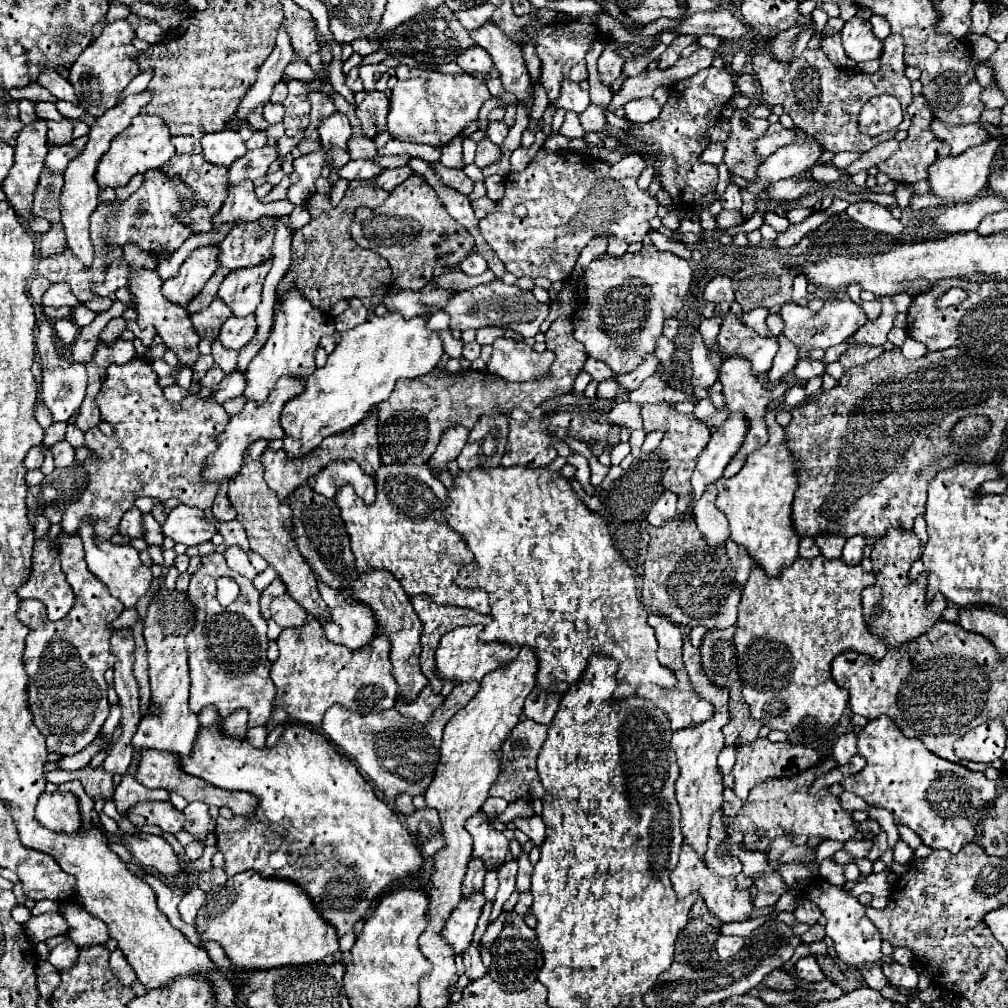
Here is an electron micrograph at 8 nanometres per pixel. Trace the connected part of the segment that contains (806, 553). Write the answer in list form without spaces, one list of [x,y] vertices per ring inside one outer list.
[[[801,538],[799,556],[801,558],[817,558],[819,556],[819,548],[815,546],[815,542],[811,538]]]

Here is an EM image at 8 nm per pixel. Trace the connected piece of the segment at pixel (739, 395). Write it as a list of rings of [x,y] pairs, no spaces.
[[[735,356],[733,360],[723,360],[723,366],[721,366],[721,370],[719,370],[719,380],[721,380],[721,384],[723,384],[723,396],[725,396],[725,400],[727,400],[727,410],[729,410],[729,412],[741,412],[741,414],[745,416],[747,424],[749,424],[747,436],[745,436],[745,440],[743,440],[743,446],[739,448],[739,452],[733,456],[733,460],[729,462],[729,466],[727,466],[725,472],[723,472],[725,478],[731,478],[731,476],[735,476],[735,474],[743,468],[747,456],[749,456],[753,450],[761,448],[761,446],[767,442],[767,424],[765,424],[765,418],[763,418],[763,416],[765,416],[765,410],[767,410],[767,404],[771,402],[771,396],[783,396],[788,389],[788,385],[782,381],[779,385],[775,386],[773,390],[767,390],[767,388],[765,388],[763,384],[759,384],[759,380],[751,374],[749,362],[747,362],[747,360],[741,360],[739,356]]]

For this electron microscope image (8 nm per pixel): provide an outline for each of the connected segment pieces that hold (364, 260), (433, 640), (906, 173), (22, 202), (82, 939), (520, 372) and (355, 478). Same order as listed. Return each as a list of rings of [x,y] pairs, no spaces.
[[[369,180],[361,182],[349,182],[347,192],[337,208],[329,206],[329,196],[313,194],[307,202],[307,210],[311,214],[311,222],[299,230],[293,232],[293,244],[291,244],[291,268],[283,276],[283,280],[277,286],[277,300],[275,310],[279,306],[281,296],[287,290],[299,290],[305,300],[311,300],[311,306],[317,308],[323,314],[331,314],[333,304],[337,304],[341,298],[359,298],[365,308],[383,304],[385,292],[391,288],[391,266],[385,262],[383,256],[361,248],[351,238],[351,224],[355,220],[355,212],[359,206],[373,208],[381,204],[389,196],[389,192],[375,188]]]
[[[415,596],[411,604],[423,622],[423,636],[421,636],[421,670],[427,676],[433,692],[441,692],[443,682],[435,676],[435,648],[441,636],[459,626],[473,626],[473,624],[489,624],[489,614],[479,614],[473,610],[457,608],[457,606],[437,606],[429,596]]]
[[[917,96],[913,98],[913,102],[909,104],[907,108],[909,116],[911,116],[911,128],[909,128],[909,136],[899,142],[899,150],[887,158],[885,162],[879,164],[879,172],[885,172],[891,180],[895,182],[907,182],[907,184],[915,184],[923,178],[927,178],[927,168],[939,160],[939,158],[945,158],[949,154],[949,144],[937,140],[931,132],[931,122],[933,122],[933,116],[929,112],[929,106],[925,104],[925,98],[923,96]]]
[[[37,118],[33,120],[31,124],[27,124],[19,136],[17,136],[17,144],[15,144],[15,164],[11,166],[7,178],[3,180],[1,188],[3,192],[7,194],[7,202],[15,208],[15,212],[19,216],[23,216],[25,220],[31,220],[33,214],[31,214],[31,202],[33,202],[33,190],[39,182],[39,174],[43,172],[43,160],[45,160],[45,154],[49,152],[49,146],[47,146],[47,138],[43,138],[47,134],[47,122],[43,118]]]
[[[67,902],[59,910],[63,918],[69,924],[69,938],[75,942],[75,946],[95,946],[95,944],[107,944],[109,930],[105,924],[93,916],[89,916],[87,910],[77,908],[73,902]]]
[[[501,336],[493,342],[493,356],[487,368],[495,376],[501,376],[509,382],[529,382],[547,378],[551,374],[553,362],[555,352],[545,350],[539,354],[525,342]]]
[[[353,462],[329,464],[327,468],[321,470],[321,474],[317,474],[313,480],[309,480],[309,486],[327,498],[335,498],[339,486],[345,486],[345,484],[351,484],[357,494],[363,494],[369,488],[369,500],[365,500],[365,504],[375,502],[375,498],[377,498],[375,478],[363,474],[361,468]]]

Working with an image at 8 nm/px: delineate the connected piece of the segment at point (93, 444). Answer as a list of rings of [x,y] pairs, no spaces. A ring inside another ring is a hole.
[[[133,358],[127,364],[111,364],[107,368],[103,386],[95,398],[99,410],[101,410],[101,420],[113,424],[115,434],[113,436],[103,436],[99,428],[89,428],[85,432],[85,446],[91,448],[99,460],[85,461],[85,469],[88,475],[87,488],[83,496],[69,504],[63,512],[61,518],[61,528],[65,534],[79,534],[79,526],[85,520],[91,520],[91,526],[95,530],[97,540],[109,540],[113,534],[117,534],[117,526],[121,516],[133,506],[133,500],[139,496],[149,496],[155,500],[167,500],[167,498],[177,498],[185,506],[195,506],[201,510],[209,510],[213,504],[213,498],[217,494],[217,484],[199,484],[201,476],[201,464],[213,448],[217,448],[217,436],[225,430],[229,416],[223,410],[221,404],[213,404],[209,398],[197,398],[187,396],[181,402],[169,402],[163,396],[161,386],[157,384],[157,374],[151,368],[151,364]]]

